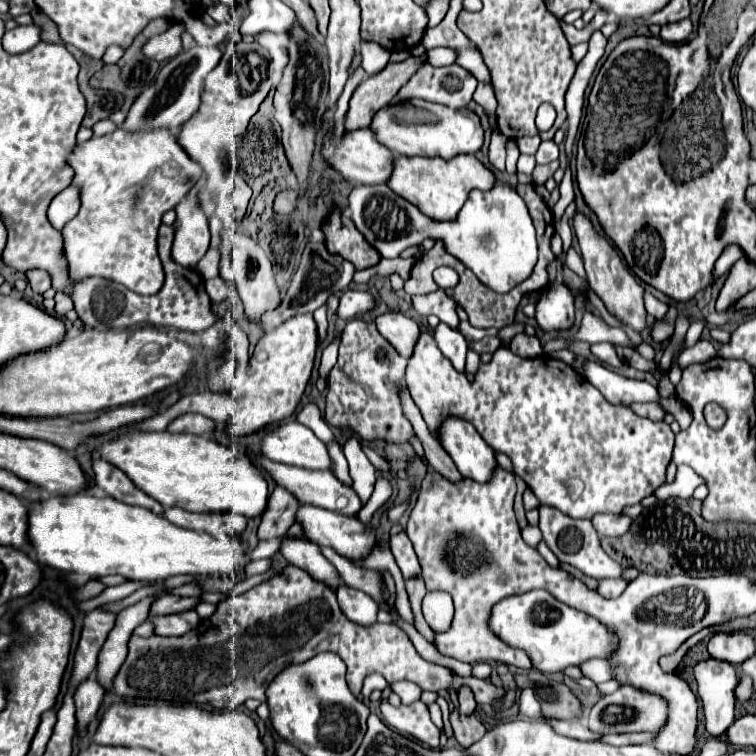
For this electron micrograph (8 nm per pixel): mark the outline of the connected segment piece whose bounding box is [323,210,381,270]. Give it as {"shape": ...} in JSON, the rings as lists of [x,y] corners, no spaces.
{"shape":[[[333,210],[331,218],[323,224],[323,232],[329,252],[341,254],[345,260],[353,262],[357,270],[375,266],[381,260],[381,254],[369,246],[369,242],[365,242],[363,234],[349,218],[343,218],[339,210]]]}

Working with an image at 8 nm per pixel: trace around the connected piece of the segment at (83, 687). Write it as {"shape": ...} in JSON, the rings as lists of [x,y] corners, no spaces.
{"shape":[[[87,678],[83,680],[77,690],[75,690],[75,708],[77,708],[77,724],[79,724],[79,732],[81,736],[87,734],[87,728],[89,724],[93,722],[97,710],[99,710],[99,704],[103,700],[103,686],[97,682],[97,678]]]}

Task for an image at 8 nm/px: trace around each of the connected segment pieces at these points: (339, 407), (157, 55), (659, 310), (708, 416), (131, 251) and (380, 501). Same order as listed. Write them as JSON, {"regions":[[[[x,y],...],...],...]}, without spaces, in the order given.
{"regions":[[[[353,318],[341,332],[339,358],[329,372],[329,394],[325,420],[337,428],[347,428],[361,440],[381,438],[387,442],[409,442],[415,436],[411,422],[403,416],[399,402],[399,386],[405,384],[407,360],[377,334],[375,324]]],[[[173,24],[165,34],[159,34],[155,36],[153,40],[149,40],[145,46],[143,46],[143,54],[151,60],[157,60],[157,62],[163,62],[163,60],[169,60],[173,58],[175,54],[181,52],[181,44],[179,44],[179,38],[181,38],[181,32],[185,28],[181,24]]],[[[645,292],[643,302],[645,302],[645,310],[647,310],[647,314],[649,314],[649,316],[655,316],[655,318],[665,316],[665,312],[667,312],[667,304],[659,302],[659,300],[657,300],[653,294]]],[[[707,404],[705,406],[705,420],[711,428],[721,428],[721,424],[725,422],[725,412],[717,406],[717,404]]],[[[117,126],[115,132],[101,138],[93,136],[91,140],[77,144],[73,154],[69,156],[69,164],[75,170],[73,184],[81,188],[81,210],[63,228],[65,254],[71,268],[71,278],[77,280],[103,276],[127,286],[137,294],[157,294],[165,280],[161,260],[157,256],[157,230],[161,226],[161,216],[167,210],[173,210],[191,190],[191,186],[201,178],[201,166],[193,162],[189,154],[185,154],[181,144],[169,130],[161,128],[129,132],[123,130],[123,126]]],[[[377,478],[377,484],[375,484],[375,492],[373,496],[369,498],[369,502],[365,504],[365,508],[361,510],[361,516],[357,516],[361,522],[369,522],[373,512],[383,506],[387,500],[391,498],[391,484],[385,480],[385,478]]]]}

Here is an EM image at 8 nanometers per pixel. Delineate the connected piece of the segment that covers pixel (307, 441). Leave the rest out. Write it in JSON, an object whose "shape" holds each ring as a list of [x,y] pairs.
{"shape":[[[289,420],[267,432],[261,440],[261,454],[273,462],[293,464],[309,470],[329,470],[331,458],[325,444],[303,424]]]}

